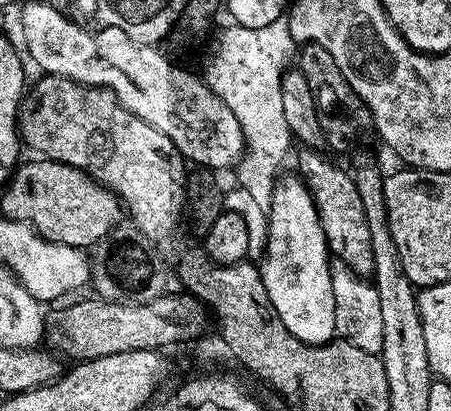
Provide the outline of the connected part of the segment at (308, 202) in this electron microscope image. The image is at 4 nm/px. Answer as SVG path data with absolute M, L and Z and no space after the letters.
M282 175L278 179L267 205L268 239L264 243L264 255L259 264L259 279L269 295L269 307L276 312L286 330L305 344L320 346L330 343L337 331L331 253L309 187L300 175L292 175Z

